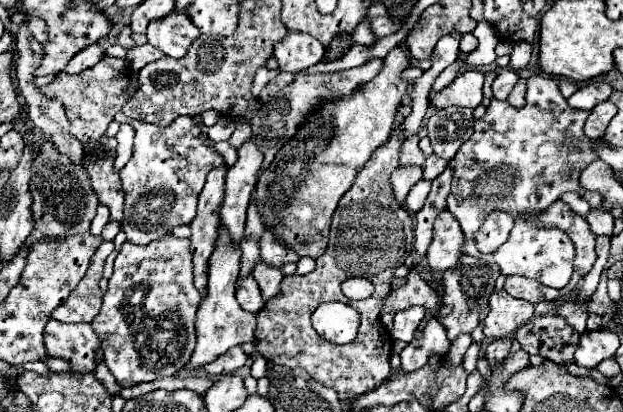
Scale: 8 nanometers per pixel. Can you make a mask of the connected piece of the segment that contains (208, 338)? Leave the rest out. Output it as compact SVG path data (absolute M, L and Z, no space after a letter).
M219 231L215 251L209 259L209 283L207 283L207 297L201 301L197 315L195 315L195 351L187 365L183 369L199 369L211 361L215 361L219 355L229 351L235 345L241 345L245 341L253 341L255 331L255 315L247 313L239 307L235 299L235 283L239 277L239 257L241 249L229 239L227 231Z

